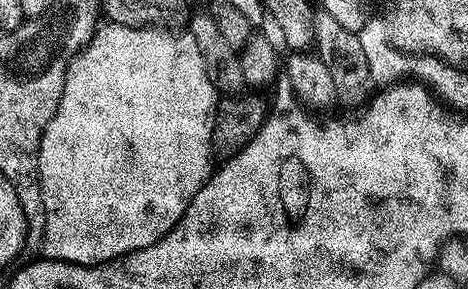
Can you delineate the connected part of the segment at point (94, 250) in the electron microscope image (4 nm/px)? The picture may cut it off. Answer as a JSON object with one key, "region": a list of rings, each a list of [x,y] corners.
{"region":[[[106,25],[98,30],[95,38],[67,66],[65,89],[57,105],[57,113],[49,121],[39,142],[39,188],[43,198],[43,251],[48,259],[76,263],[82,267],[96,267],[99,263],[110,263],[137,249],[153,245],[185,213],[189,201],[207,182],[212,170],[213,148],[211,130],[215,124],[217,92],[205,73],[205,61],[201,61],[201,49],[197,49],[195,36],[190,33],[176,33],[171,29],[154,27],[120,27]]]}

